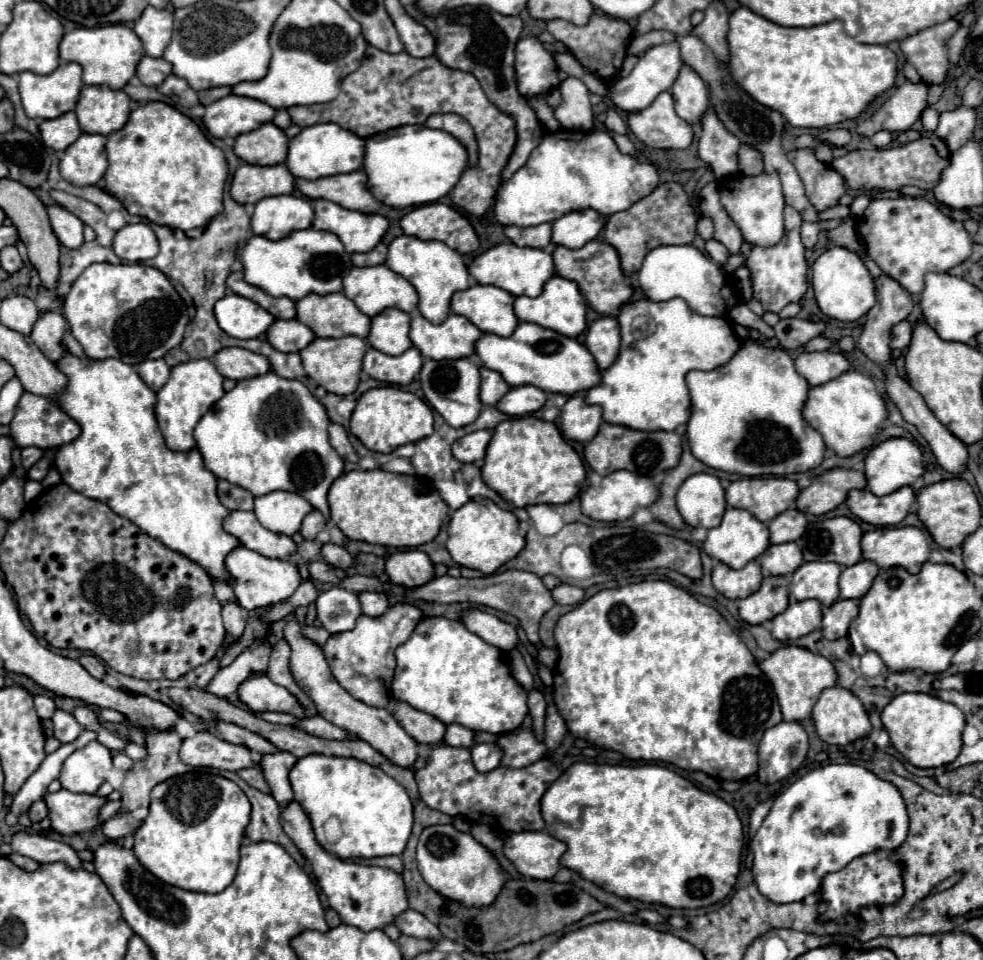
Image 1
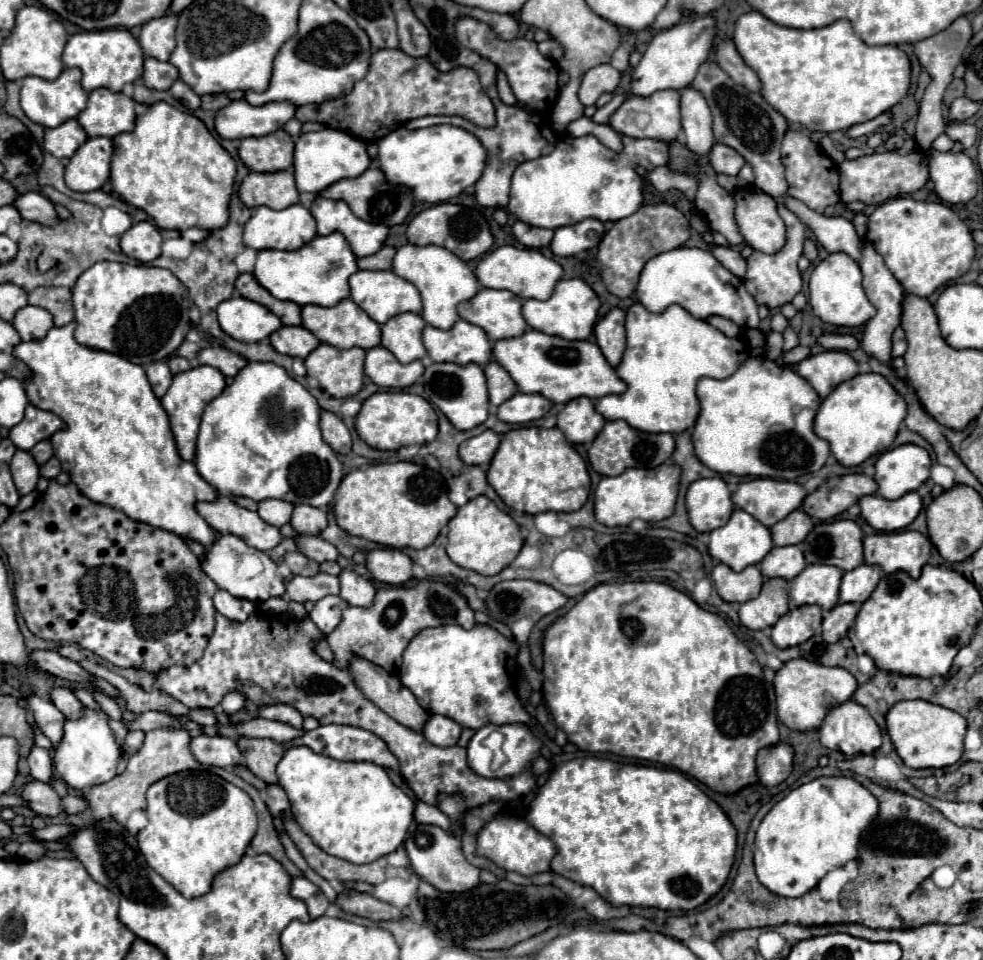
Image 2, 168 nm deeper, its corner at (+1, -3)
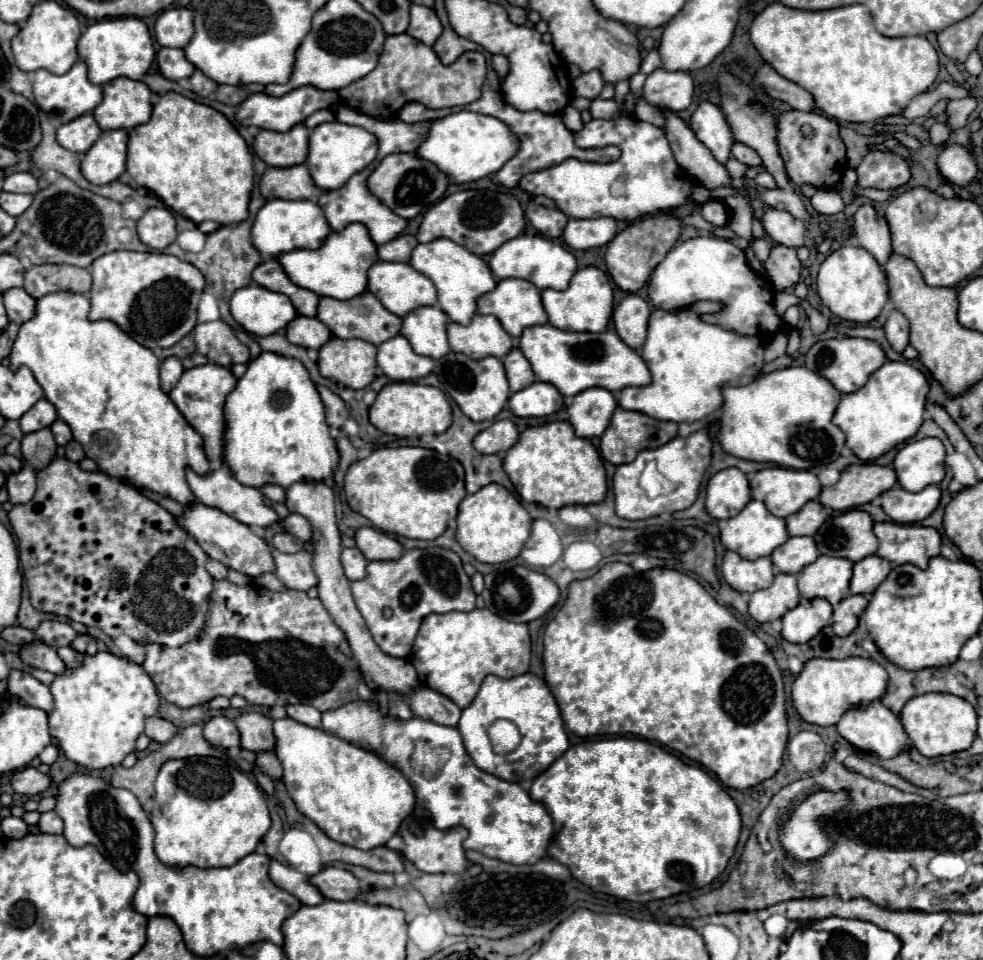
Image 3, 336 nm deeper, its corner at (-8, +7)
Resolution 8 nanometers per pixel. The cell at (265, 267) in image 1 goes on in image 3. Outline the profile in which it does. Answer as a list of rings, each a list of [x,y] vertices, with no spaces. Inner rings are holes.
[[[351,223],[341,231],[331,231],[319,249],[295,249],[281,253],[277,261],[291,281],[303,289],[317,293],[319,297],[351,299],[367,289],[367,269],[379,261],[377,245],[371,241],[369,231],[361,223]]]

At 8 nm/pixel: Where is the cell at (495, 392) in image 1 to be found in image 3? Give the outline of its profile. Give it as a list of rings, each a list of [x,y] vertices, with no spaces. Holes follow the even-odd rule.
[[[511,349],[503,357],[503,367],[507,369],[507,381],[511,385],[511,393],[517,393],[519,389],[525,389],[527,385],[531,385],[535,381],[531,365],[519,349]]]

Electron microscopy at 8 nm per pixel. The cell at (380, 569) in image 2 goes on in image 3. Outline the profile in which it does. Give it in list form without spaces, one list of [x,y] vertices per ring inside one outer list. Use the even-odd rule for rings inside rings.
[[[373,527],[357,529],[355,543],[369,561],[397,561],[403,555],[403,545],[395,537]]]

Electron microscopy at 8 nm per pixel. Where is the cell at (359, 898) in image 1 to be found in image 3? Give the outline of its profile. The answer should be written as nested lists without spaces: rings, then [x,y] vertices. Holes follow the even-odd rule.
[[[259,753],[257,755],[257,767],[275,781],[279,781],[283,777],[283,767],[281,767],[279,759],[275,757],[275,753]]]

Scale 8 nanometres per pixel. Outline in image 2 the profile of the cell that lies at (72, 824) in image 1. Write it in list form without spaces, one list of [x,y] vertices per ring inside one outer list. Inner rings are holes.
[[[30,781],[30,783],[26,783],[20,797],[38,815],[44,815],[44,817],[50,815],[50,817],[54,817],[54,815],[58,815],[62,811],[58,793],[48,783],[42,783],[42,781]]]

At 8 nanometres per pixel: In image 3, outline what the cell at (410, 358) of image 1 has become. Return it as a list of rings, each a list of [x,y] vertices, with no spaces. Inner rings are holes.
[[[397,335],[377,347],[377,365],[391,381],[413,381],[433,371],[431,357],[417,355],[403,335]]]

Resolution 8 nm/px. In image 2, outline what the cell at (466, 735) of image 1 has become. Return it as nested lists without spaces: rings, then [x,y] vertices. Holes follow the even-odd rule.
[[[436,713],[430,715],[422,727],[422,735],[438,747],[456,745],[460,731],[462,731],[462,727],[456,721],[452,721],[450,717],[444,717],[444,715],[436,715]]]

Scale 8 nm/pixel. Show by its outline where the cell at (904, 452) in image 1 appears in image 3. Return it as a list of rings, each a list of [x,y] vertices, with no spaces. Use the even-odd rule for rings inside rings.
[[[935,437],[905,443],[897,451],[893,467],[903,489],[913,493],[921,491],[945,477],[945,447]]]

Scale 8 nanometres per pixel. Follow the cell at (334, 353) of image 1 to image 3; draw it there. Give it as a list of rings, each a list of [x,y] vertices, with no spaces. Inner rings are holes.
[[[331,337],[319,349],[319,371],[351,389],[365,389],[375,379],[377,347],[363,339]]]

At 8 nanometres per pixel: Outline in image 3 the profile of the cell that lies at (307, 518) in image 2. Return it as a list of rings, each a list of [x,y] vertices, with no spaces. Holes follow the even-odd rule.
[[[295,483],[295,485],[287,487],[285,505],[289,507],[289,511],[299,513],[305,519],[309,519],[309,523],[313,525],[313,547],[315,547],[313,569],[319,577],[319,583],[317,583],[319,599],[323,601],[325,609],[331,613],[333,621],[343,629],[343,633],[345,633],[345,637],[351,645],[353,659],[359,663],[361,673],[367,679],[371,679],[385,693],[399,693],[401,697],[407,699],[407,693],[411,693],[411,689],[415,689],[415,685],[421,685],[415,667],[407,659],[385,655],[375,645],[375,641],[373,641],[373,637],[371,637],[371,633],[369,633],[353,597],[351,597],[351,581],[345,577],[341,561],[339,561],[339,557],[341,557],[341,535],[339,535],[339,529],[337,529],[333,489],[325,483]]]

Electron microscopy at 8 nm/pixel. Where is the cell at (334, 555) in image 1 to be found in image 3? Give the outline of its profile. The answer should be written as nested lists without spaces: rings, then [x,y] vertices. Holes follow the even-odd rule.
[[[291,513],[287,519],[281,519],[281,523],[283,523],[283,527],[287,529],[287,533],[295,535],[297,539],[307,541],[307,543],[313,541],[313,529],[311,529],[311,523],[309,523],[303,515]]]

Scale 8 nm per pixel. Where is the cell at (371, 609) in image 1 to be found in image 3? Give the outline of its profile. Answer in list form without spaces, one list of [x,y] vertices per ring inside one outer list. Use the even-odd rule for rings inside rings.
[[[343,549],[341,553],[341,565],[345,571],[345,577],[349,581],[361,581],[363,577],[367,577],[367,559],[363,557],[363,553],[359,549]]]

